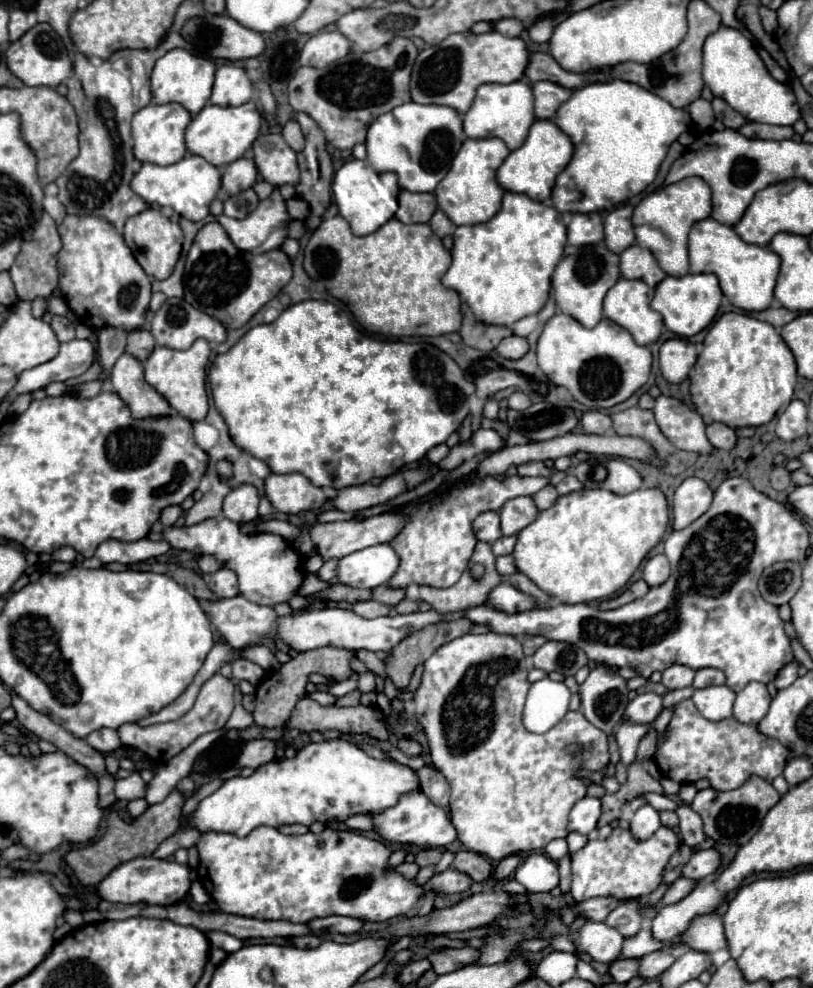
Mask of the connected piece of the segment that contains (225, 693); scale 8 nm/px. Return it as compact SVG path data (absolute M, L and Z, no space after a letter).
M217 673L209 681L203 683L193 709L189 713L185 713L181 719L169 721L169 723L155 723L155 725L147 725L147 727L141 727L139 723L125 723L117 729L121 743L131 745L135 749L141 749L143 753L157 759L159 763L167 763L171 757L175 757L185 747L189 747L199 735L225 727L225 723L233 711L233 691L235 691L233 681Z

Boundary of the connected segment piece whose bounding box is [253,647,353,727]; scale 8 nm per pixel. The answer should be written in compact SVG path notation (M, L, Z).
M321 647L321 649L313 649L313 651L303 651L295 659L291 659L289 663L281 665L279 671L273 671L267 677L267 681L265 681L267 693L263 695L263 699L261 699L261 683L257 685L257 707L253 711L255 723L259 723L263 727L281 727L287 721L287 715L291 715L291 707L295 707L295 703L307 693L305 691L307 675L321 673L329 679L343 681L353 673L349 667L351 657L353 657L353 651L343 651L343 649L335 649L335 647Z

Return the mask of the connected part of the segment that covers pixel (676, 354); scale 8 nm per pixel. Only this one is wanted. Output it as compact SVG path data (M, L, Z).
M669 339L659 349L659 367L669 383L681 383L695 365L697 347L685 339Z

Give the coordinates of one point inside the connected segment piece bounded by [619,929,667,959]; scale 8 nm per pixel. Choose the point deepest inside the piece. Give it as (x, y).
(643, 943)

